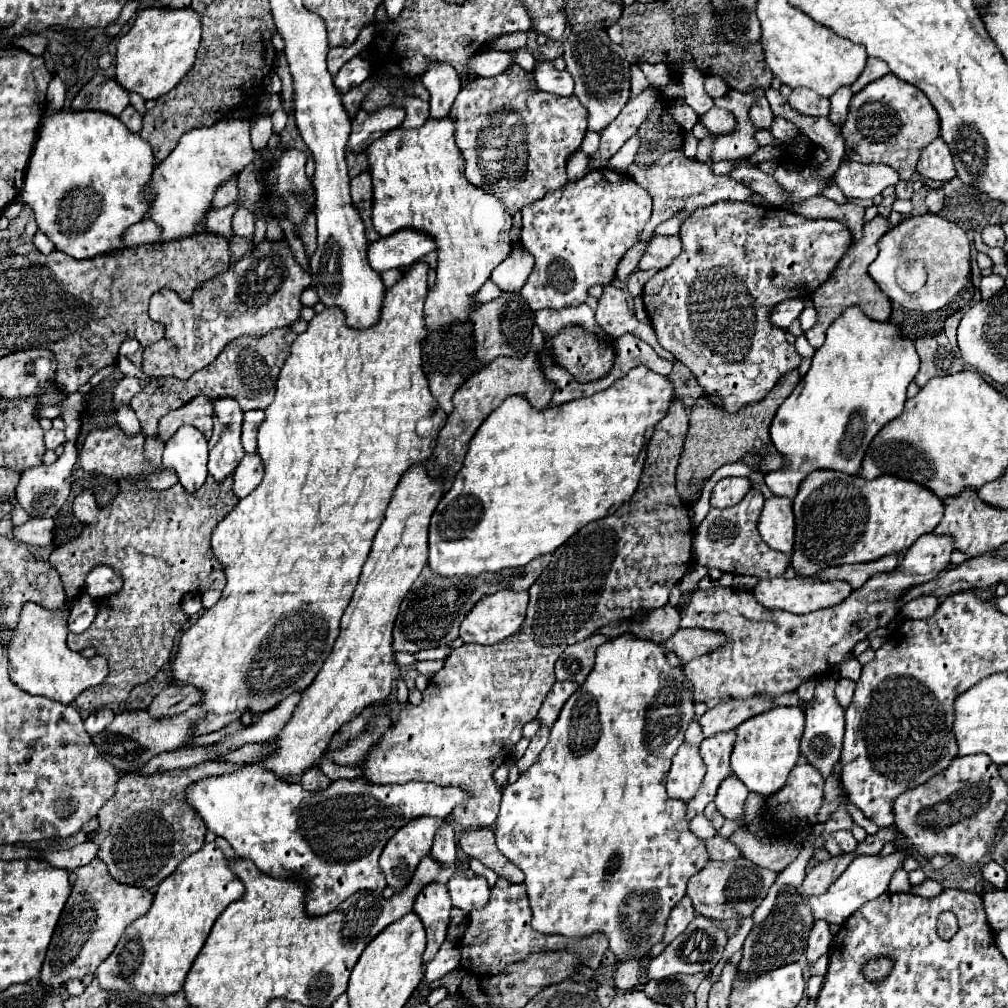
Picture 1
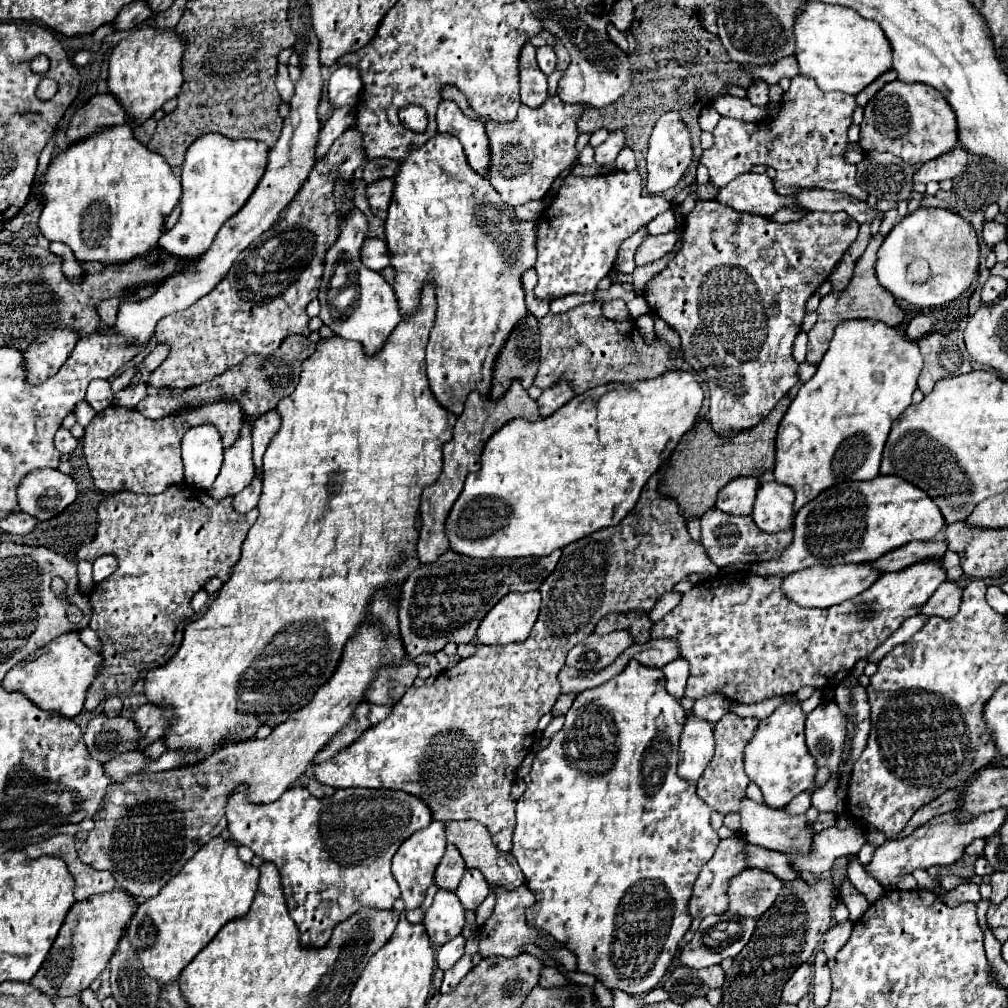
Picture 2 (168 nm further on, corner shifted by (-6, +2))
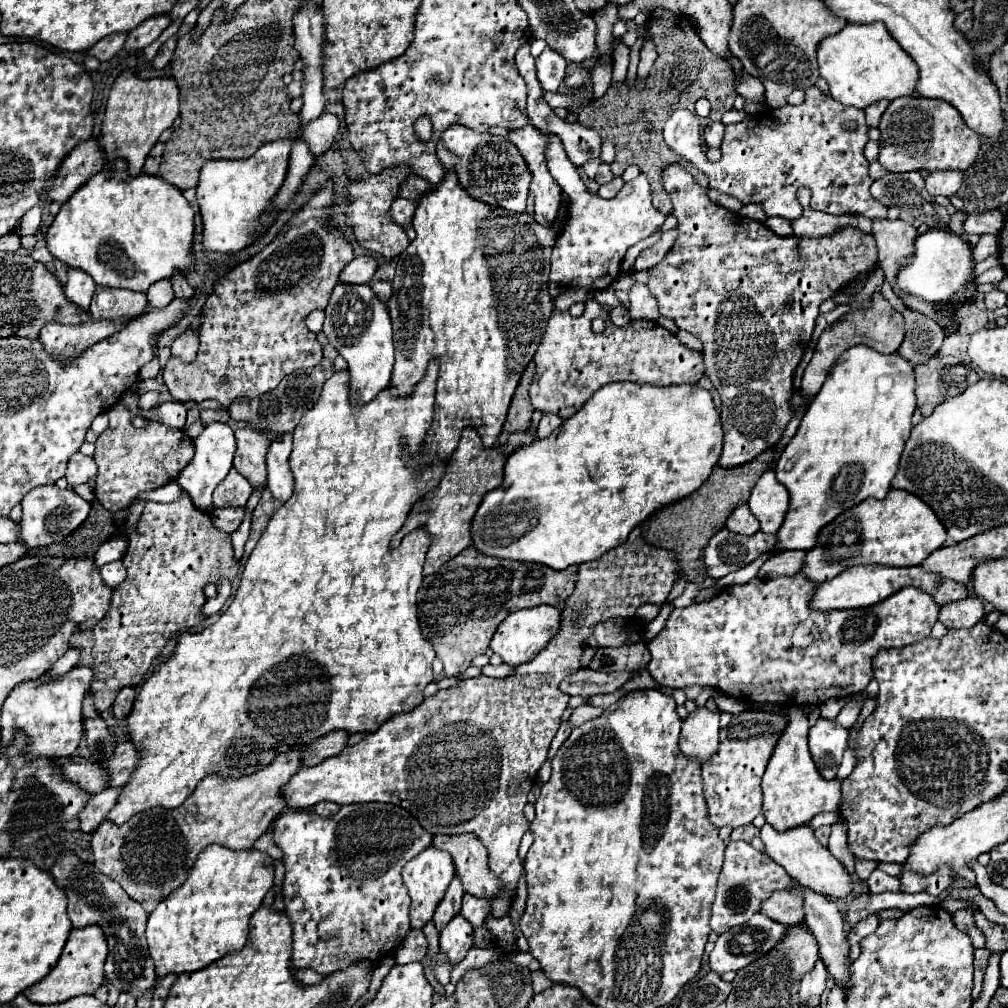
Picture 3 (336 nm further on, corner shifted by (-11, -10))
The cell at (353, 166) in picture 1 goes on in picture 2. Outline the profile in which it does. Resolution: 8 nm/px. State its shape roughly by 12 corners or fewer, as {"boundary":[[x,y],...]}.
{"boundary":[[370,159],[364,181],[376,183],[394,177],[400,163],[390,159]]}

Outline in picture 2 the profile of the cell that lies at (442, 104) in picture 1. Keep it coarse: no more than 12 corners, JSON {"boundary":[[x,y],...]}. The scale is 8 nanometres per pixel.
{"boundary":[[454,101],[440,103],[440,133],[460,139],[468,165],[486,179],[486,125]]}

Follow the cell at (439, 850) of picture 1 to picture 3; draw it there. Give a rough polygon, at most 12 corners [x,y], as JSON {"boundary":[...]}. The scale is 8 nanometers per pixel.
{"boundary":[[455,875],[433,921],[439,931],[459,913],[463,893],[461,879]]}

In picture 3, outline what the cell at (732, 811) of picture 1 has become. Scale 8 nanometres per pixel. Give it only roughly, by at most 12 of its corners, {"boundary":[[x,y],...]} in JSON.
{"boundary":[[809,825],[761,827],[765,853],[797,883],[831,897],[851,879]]}

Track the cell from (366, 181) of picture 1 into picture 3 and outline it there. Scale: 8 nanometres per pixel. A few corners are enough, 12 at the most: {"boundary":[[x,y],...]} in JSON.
{"boundary":[[401,197],[393,201],[391,219],[405,229],[409,239],[415,203]]}

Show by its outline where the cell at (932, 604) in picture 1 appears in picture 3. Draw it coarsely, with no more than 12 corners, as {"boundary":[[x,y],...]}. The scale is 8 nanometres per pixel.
{"boundary":[[979,597],[943,605],[939,621],[947,629],[973,627],[985,615]]}

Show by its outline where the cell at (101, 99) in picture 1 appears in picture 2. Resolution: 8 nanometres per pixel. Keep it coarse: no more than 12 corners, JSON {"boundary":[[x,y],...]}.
{"boundary":[[94,95],[66,131],[68,143],[124,125],[122,105]]}

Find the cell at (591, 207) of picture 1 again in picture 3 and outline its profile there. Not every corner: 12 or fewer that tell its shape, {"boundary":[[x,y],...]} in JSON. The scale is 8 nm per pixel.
{"boundary":[[559,137],[547,165],[569,197],[549,283],[605,289],[627,249],[657,233],[643,173],[587,191]]}

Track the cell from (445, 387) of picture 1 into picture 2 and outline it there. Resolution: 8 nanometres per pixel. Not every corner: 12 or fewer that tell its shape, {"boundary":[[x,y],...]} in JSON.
{"boundary":[[436,135],[394,177],[400,315],[432,283],[436,401],[460,415],[528,313],[536,221]]}

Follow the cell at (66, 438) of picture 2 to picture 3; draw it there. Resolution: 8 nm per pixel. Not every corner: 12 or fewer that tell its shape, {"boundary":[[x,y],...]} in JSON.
{"boundary":[[77,451],[69,459],[65,477],[69,487],[95,479],[93,457]]}

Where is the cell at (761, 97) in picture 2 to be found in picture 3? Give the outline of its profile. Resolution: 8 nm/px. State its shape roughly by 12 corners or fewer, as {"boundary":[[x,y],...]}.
{"boundary":[[743,75],[737,93],[745,101],[761,101],[765,87],[759,79]]}

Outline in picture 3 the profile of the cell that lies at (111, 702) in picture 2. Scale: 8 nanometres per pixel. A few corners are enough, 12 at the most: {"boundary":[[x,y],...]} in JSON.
{"boundary":[[125,687],[113,703],[113,715],[123,721],[135,701],[135,689]]}

